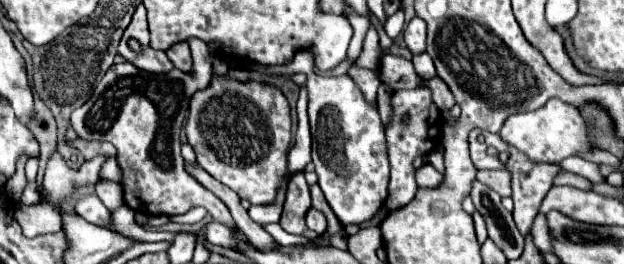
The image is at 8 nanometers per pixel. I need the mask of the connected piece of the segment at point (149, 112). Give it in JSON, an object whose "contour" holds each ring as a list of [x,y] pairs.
{"contour":[[[200,39],[188,43],[194,55],[196,77],[182,71],[148,73],[132,63],[116,63],[98,83],[92,99],[70,115],[70,125],[76,137],[84,141],[110,141],[116,149],[116,161],[122,169],[124,205],[146,215],[182,215],[192,207],[204,207],[214,221],[236,227],[228,207],[204,189],[184,167],[180,155],[180,131],[184,127],[190,99],[196,91],[208,87],[212,79],[212,53]]]}

